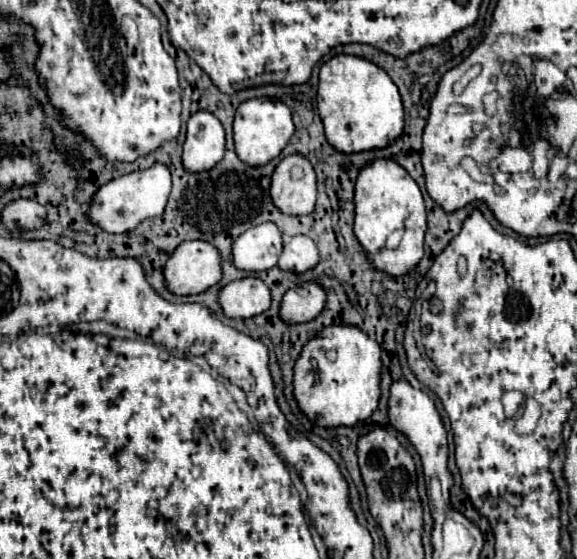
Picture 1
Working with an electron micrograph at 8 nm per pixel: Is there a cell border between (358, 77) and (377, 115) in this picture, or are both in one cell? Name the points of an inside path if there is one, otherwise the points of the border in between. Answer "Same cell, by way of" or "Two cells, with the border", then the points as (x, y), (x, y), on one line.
Same cell, by way of (368, 106)

